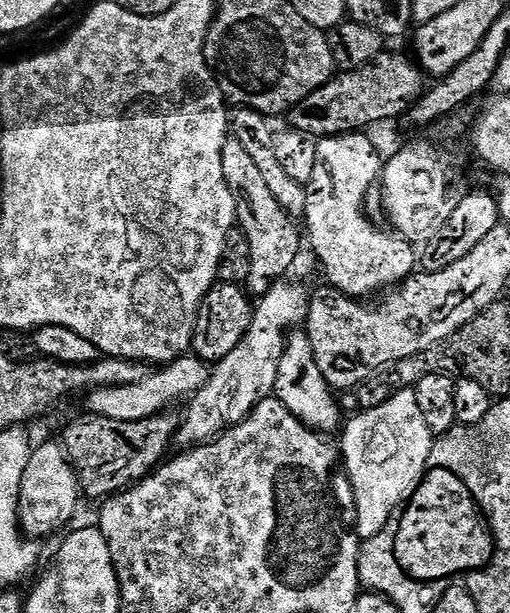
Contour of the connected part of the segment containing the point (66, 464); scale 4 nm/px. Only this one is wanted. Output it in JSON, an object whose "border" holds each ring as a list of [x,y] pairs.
{"border":[[[58,440],[47,441],[40,449],[39,446],[32,448],[19,492],[19,528],[24,534],[31,539],[44,539],[58,529],[66,530],[79,509],[79,497],[81,498],[79,476],[62,444]]]}

